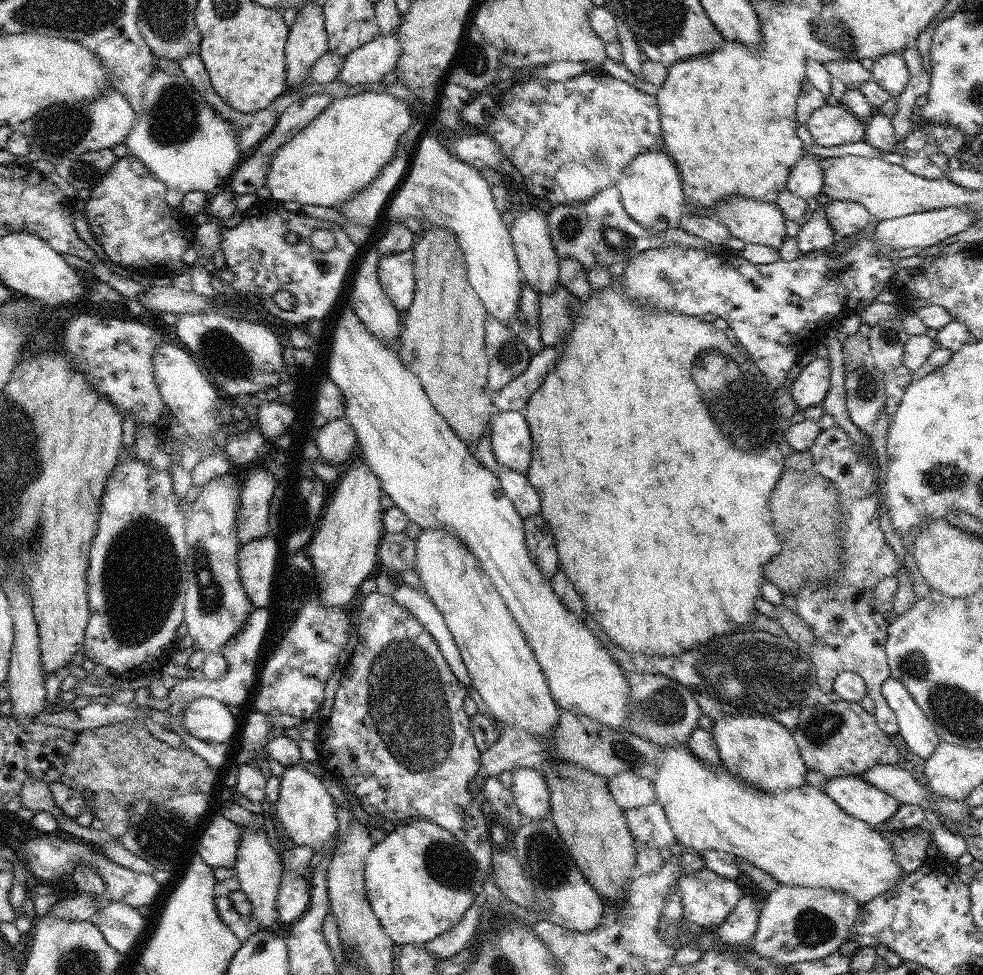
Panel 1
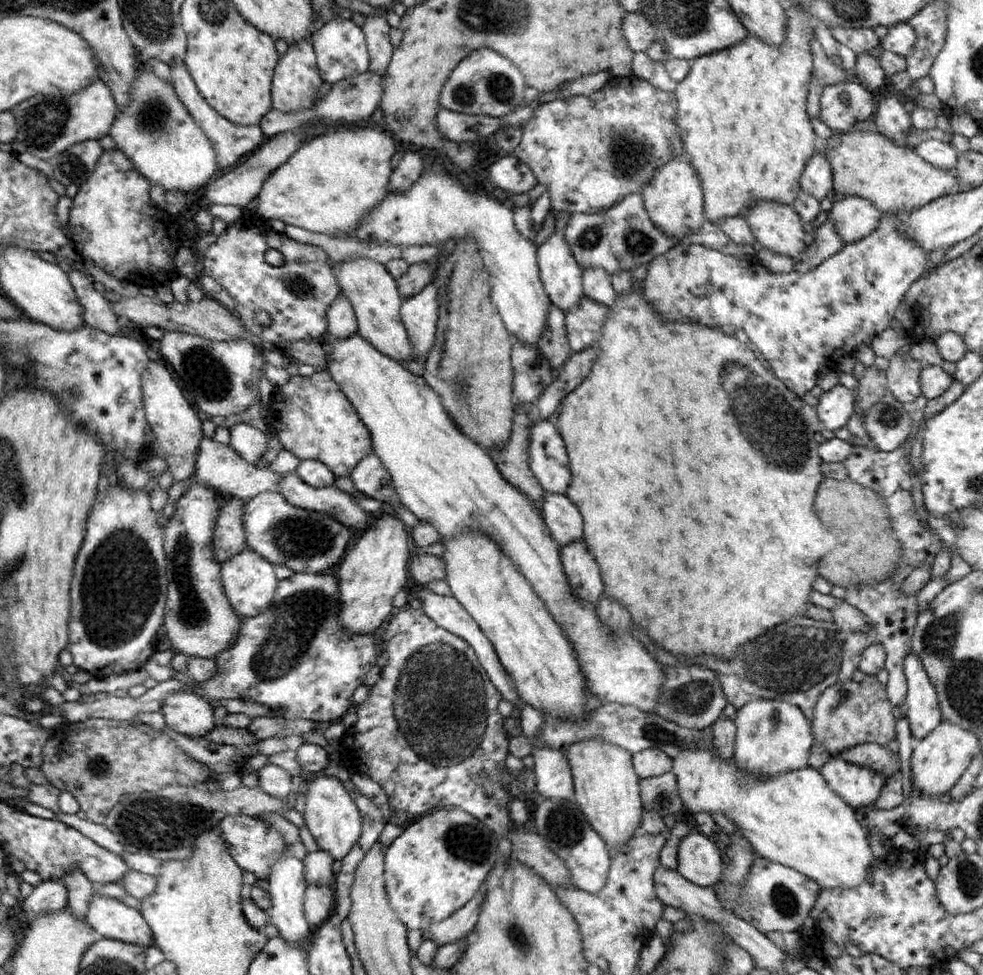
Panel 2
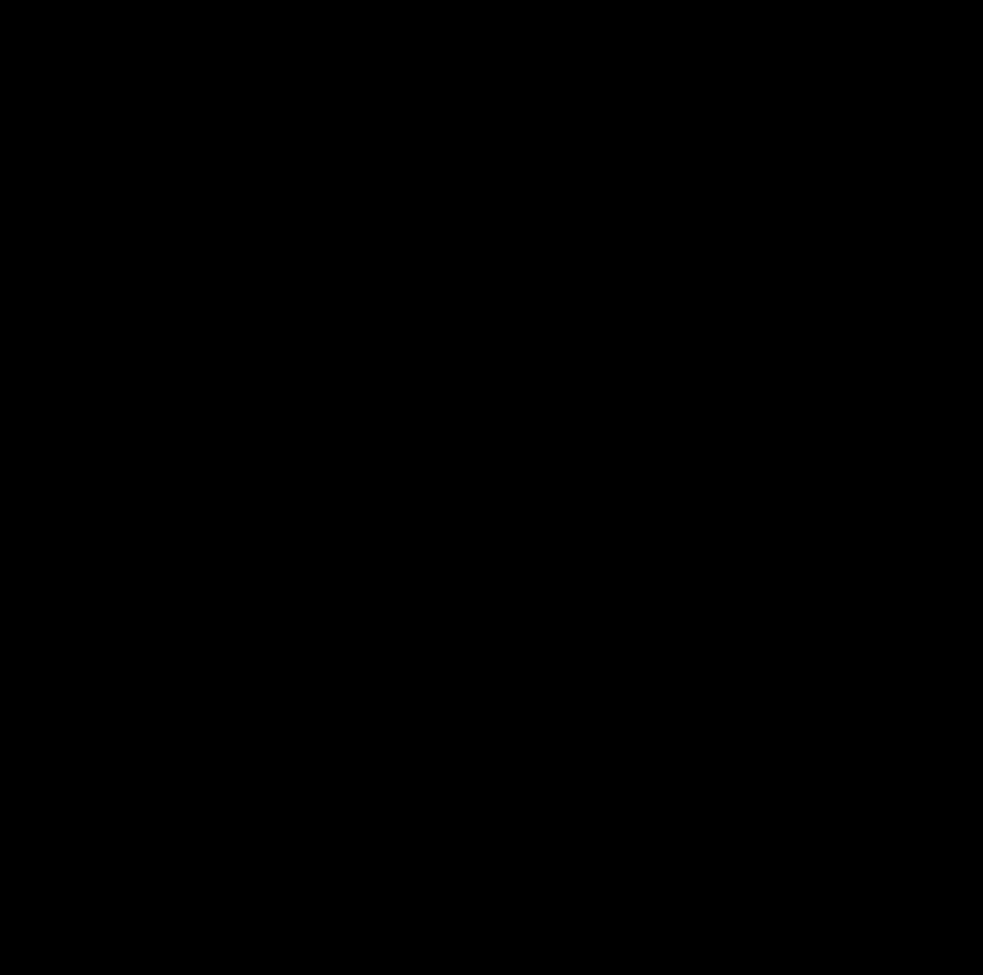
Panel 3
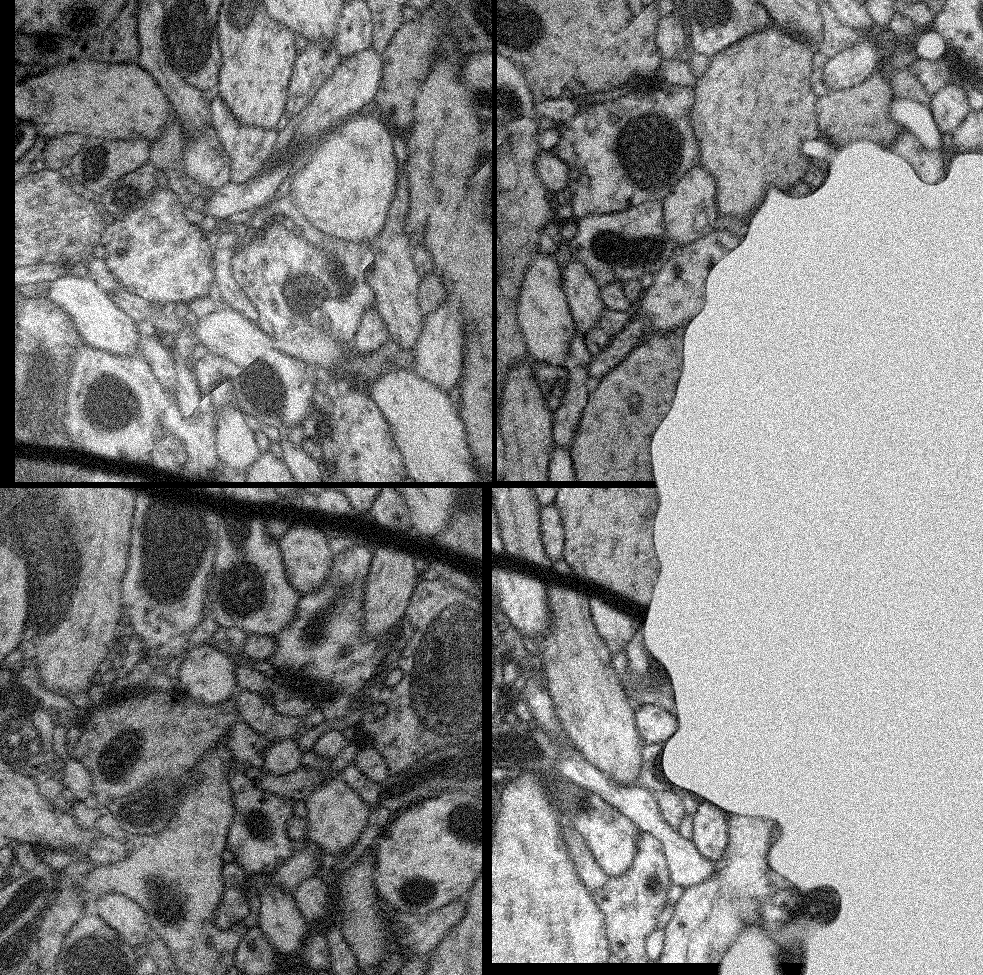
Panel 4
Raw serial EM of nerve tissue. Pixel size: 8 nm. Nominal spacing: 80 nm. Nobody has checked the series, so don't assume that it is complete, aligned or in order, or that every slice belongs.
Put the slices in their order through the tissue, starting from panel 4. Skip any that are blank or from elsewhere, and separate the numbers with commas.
4, 2, 1

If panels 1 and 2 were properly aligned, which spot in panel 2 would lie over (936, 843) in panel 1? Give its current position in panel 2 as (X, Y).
(904, 832)

